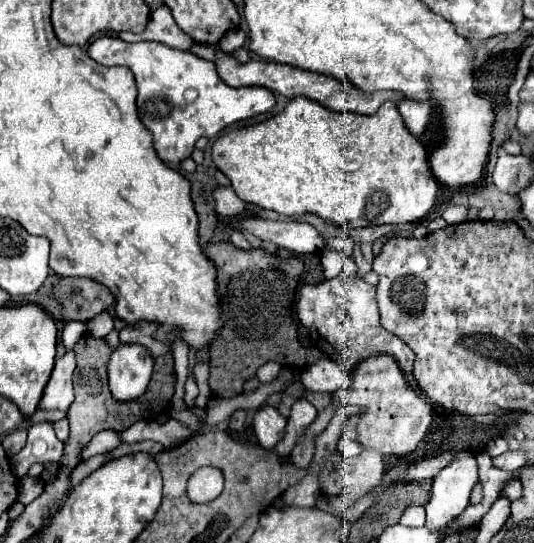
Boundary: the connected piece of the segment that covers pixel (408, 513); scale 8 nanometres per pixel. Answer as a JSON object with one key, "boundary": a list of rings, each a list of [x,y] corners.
{"boundary":[[[411,505],[405,509],[405,513],[401,515],[401,525],[409,525],[409,527],[421,527],[425,523],[425,509],[419,505]]]}

